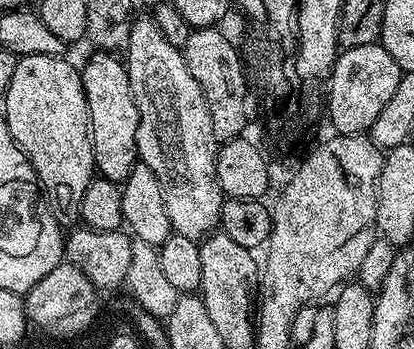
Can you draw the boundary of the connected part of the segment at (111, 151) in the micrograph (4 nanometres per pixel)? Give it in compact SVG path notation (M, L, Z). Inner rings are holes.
M95 51L92 54L87 61L87 66L82 66L81 76L87 100L87 114L91 124L91 146L95 171L98 176L121 183L139 161L137 103L133 99L133 87L129 83L126 64L113 53Z

